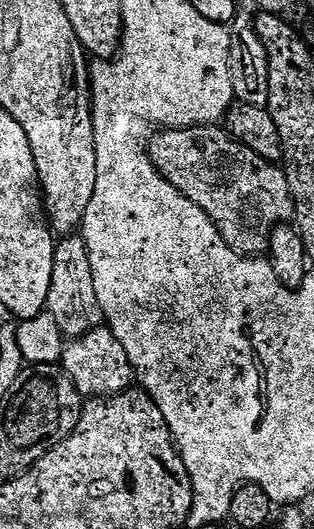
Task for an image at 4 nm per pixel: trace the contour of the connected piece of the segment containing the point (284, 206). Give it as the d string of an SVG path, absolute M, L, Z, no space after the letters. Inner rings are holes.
M212 124L163 128L156 134L150 139L149 153L157 172L213 220L225 244L238 254L262 255L272 228L294 219L295 202L282 169L236 142L226 129Z

